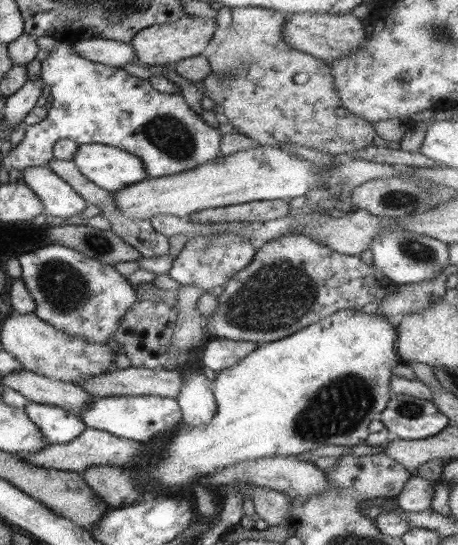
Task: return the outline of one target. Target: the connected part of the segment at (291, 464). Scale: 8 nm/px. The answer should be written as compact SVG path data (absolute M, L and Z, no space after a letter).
M273 456L272 458L259 458L220 468L206 475L207 482L211 485L220 486L234 484L234 482L246 483L276 490L291 496L292 499L310 499L310 496L322 496L330 491L330 482L324 471L319 469L314 462L296 459L296 456Z

